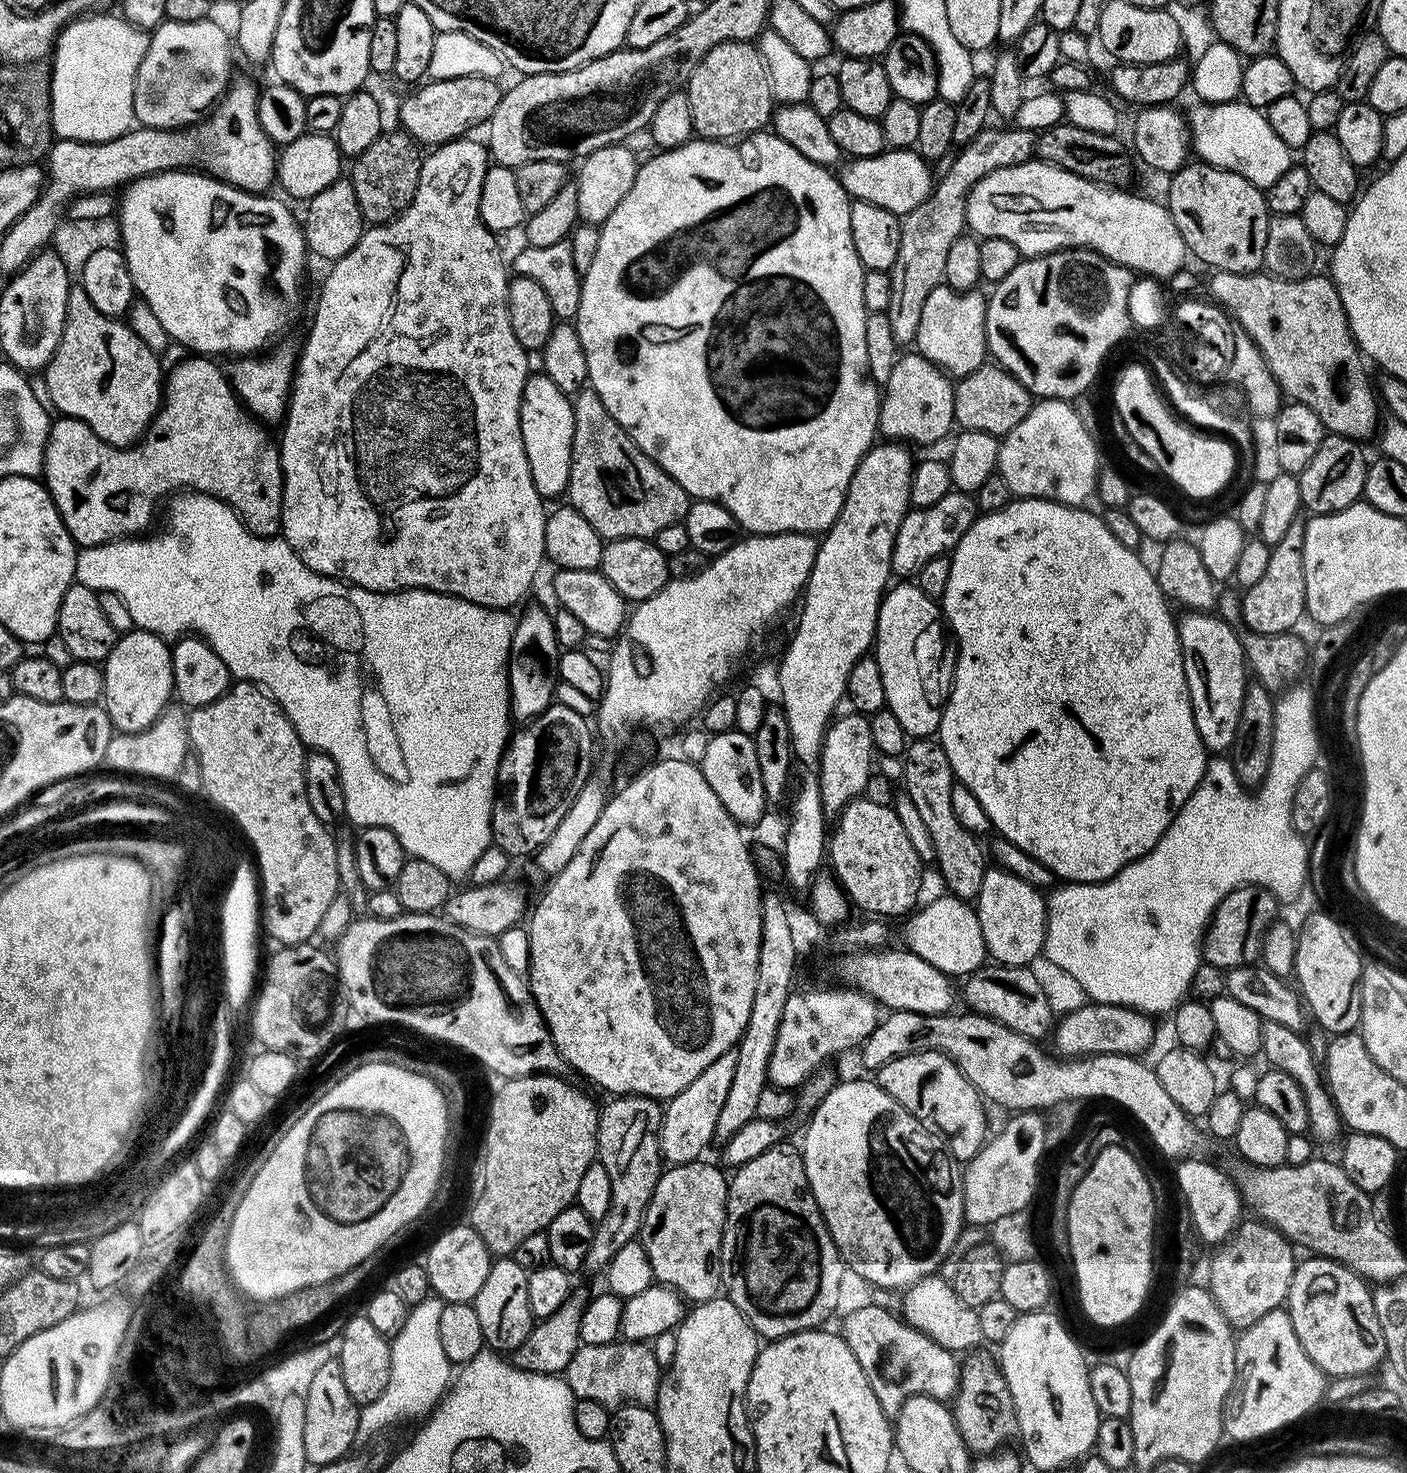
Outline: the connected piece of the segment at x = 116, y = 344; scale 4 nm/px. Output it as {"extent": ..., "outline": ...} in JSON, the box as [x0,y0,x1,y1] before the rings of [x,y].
{"extent":[43,286,162,448],"outline":[[[79,286],[69,287],[66,302],[66,322],[58,350],[50,358],[47,368],[43,369],[44,388],[52,399],[60,416],[81,420],[102,442],[115,448],[130,448],[147,432],[162,403],[161,357],[123,319],[113,318],[94,310],[94,302],[86,298],[86,290]]]}

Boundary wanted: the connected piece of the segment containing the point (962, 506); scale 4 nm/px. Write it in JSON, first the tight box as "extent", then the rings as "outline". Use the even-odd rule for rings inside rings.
{"extent":[892,490,977,578],"outline":[[[955,490],[938,498],[938,502],[934,506],[912,508],[902,518],[902,526],[898,526],[898,534],[894,538],[892,576],[896,578],[919,577],[922,566],[926,566],[926,562],[930,562],[930,558],[938,558],[951,553],[952,549],[958,546],[962,534],[966,534],[966,530],[970,530],[977,515],[975,495]]]}

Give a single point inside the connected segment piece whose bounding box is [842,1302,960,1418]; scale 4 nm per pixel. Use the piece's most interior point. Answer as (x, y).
(899, 1361)

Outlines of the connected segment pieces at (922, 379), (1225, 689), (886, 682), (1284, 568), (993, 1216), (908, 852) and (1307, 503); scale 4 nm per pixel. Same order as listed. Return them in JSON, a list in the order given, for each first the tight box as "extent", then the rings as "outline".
[{"extent":[878,355,956,445],"outline":[[[901,355],[890,374],[890,382],[883,389],[878,432],[881,437],[892,442],[907,442],[909,445],[936,444],[954,428],[956,389],[944,369],[925,356],[911,355]]]},{"extent":[1176,610,1250,754],"outline":[[[1191,610],[1183,615],[1179,617],[1176,632],[1180,636],[1180,653],[1194,710],[1194,726],[1198,726],[1198,734],[1209,753],[1224,754],[1234,742],[1238,714],[1242,714],[1242,698],[1250,683],[1244,647],[1240,645],[1237,629],[1219,615]]]},{"extent":[874,582,944,738],"outline":[[[900,582],[895,586],[889,587],[884,593],[884,598],[880,602],[880,613],[878,614],[878,622],[876,623],[876,638],[874,641],[874,655],[878,662],[878,670],[882,670],[882,686],[886,690],[886,698],[884,703],[894,714],[894,718],[898,718],[898,722],[902,722],[902,730],[906,732],[909,738],[932,738],[940,731],[940,714],[942,711],[942,692],[940,696],[940,655],[944,652],[944,632],[940,629],[940,620],[942,624],[942,608],[937,601],[931,600],[919,586],[912,582]]]},{"extent":[1240,519,1306,637],"outline":[[[1303,519],[1290,522],[1290,530],[1270,547],[1270,562],[1266,574],[1254,586],[1243,589],[1240,596],[1240,618],[1243,627],[1263,636],[1283,637],[1306,616],[1306,570],[1302,570],[1302,542],[1304,541]]]},{"extent":[961,1111,1044,1227],"outline":[[[1039,1111],[1018,1112],[1010,1116],[1004,1128],[981,1148],[974,1159],[967,1161],[961,1173],[963,1212],[965,1221],[973,1227],[991,1226],[1000,1216],[1023,1212],[1028,1208],[1038,1180],[1038,1162],[1044,1152],[1044,1120]]]},{"extent":[826,799,922,918],"outline":[[[866,799],[852,800],[845,806],[844,811],[840,813],[838,819],[835,821],[836,829],[833,827],[830,832],[830,843],[827,845],[826,852],[830,857],[830,864],[832,860],[831,871],[834,873],[836,880],[839,881],[840,887],[844,889],[845,895],[849,901],[858,909],[868,912],[864,914],[871,914],[876,918],[889,918],[888,916],[907,917],[909,913],[917,907],[916,899],[920,896],[920,868],[922,869],[922,862],[918,858],[918,850],[914,850],[914,846],[910,843],[910,837],[906,835],[906,826],[898,818],[895,807],[887,808],[886,806],[877,806],[875,802],[870,802]]]},{"extent":[1298,435,1369,516],"outline":[[[1325,435],[1322,446],[1314,454],[1314,459],[1306,465],[1298,477],[1300,481],[1300,502],[1309,513],[1328,516],[1332,512],[1346,510],[1363,497],[1364,483],[1369,461],[1364,460],[1364,452],[1355,440],[1344,436]]]}]

